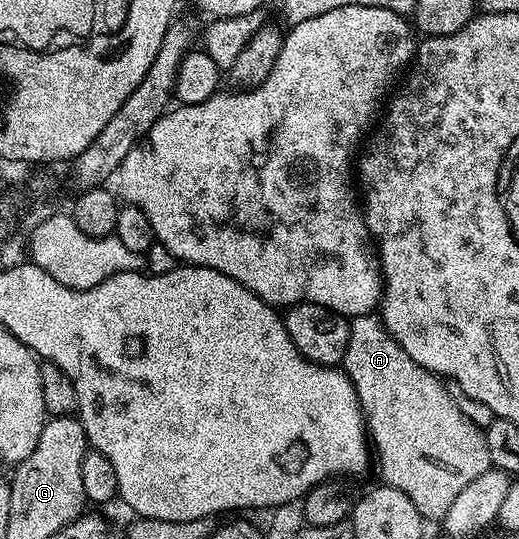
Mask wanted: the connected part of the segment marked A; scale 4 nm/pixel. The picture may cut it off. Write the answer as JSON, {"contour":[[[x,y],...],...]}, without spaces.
{"contour":[[[375,314],[358,315],[351,320],[342,370],[358,393],[364,425],[374,448],[374,463],[380,466],[379,482],[406,493],[425,521],[443,520],[458,493],[462,493],[462,489],[466,489],[474,477],[492,467],[483,430],[479,426],[476,428],[468,420],[467,413],[452,400],[451,393],[443,387],[445,384],[441,376],[433,375],[418,365],[418,361],[414,361],[414,357],[410,357],[410,353],[398,345],[396,338]]]}

